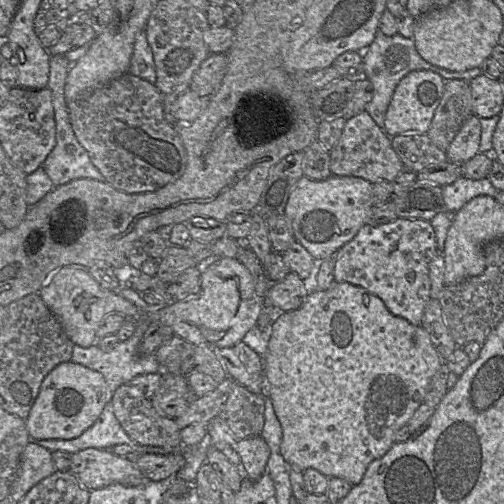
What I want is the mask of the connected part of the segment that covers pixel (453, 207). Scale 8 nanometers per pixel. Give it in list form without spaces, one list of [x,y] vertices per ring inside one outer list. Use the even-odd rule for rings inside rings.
[[[461,176],[455,182],[442,186],[445,210],[455,213],[477,196],[495,198],[498,192],[488,178],[473,180]]]

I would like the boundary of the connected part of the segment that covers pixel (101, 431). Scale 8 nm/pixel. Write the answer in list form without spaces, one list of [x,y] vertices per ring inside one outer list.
[[[110,402],[104,407],[96,422],[77,438],[70,440],[37,440],[30,438],[30,441],[51,452],[64,451],[69,454],[75,454],[89,448],[110,449],[124,444],[129,445],[141,454],[163,454],[161,448],[143,447],[134,442],[119,423]]]

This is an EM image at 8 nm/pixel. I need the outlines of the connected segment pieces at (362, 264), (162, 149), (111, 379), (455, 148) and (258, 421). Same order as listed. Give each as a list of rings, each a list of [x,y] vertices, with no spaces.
[[[398,217],[379,226],[365,224],[353,239],[336,252],[334,281],[347,282],[366,289],[379,297],[393,315],[404,318],[413,325],[422,326],[424,310],[431,298],[429,264],[437,253],[435,231],[430,221]]]
[[[129,73],[123,74],[122,76],[111,80],[106,85],[85,95],[84,97],[71,102],[68,107],[68,114],[74,134],[79,143],[87,151],[92,164],[102,174],[102,176],[104,177],[104,181],[110,184],[116,190],[128,194],[153,192],[171,182],[174,182],[183,175],[187,162],[187,154],[183,146],[181,137],[178,133],[177,126],[170,124],[165,118],[163,100],[160,95],[160,92],[154,84],[151,84],[148,81],[141,79],[137,76],[131,75]]]
[[[138,320],[135,322],[135,326],[134,334],[129,339],[120,341],[110,351],[102,350],[97,343],[88,348],[74,345],[71,362],[81,364],[101,373],[104,376],[112,395],[119,386],[130,382],[139,375],[159,373],[160,364],[157,361],[155,354],[144,355],[141,354],[139,350],[139,345],[148,327],[148,320]]]
[[[471,115],[462,125],[446,150],[447,158],[454,164],[464,164],[479,153],[481,142],[480,118]]]
[[[239,383],[233,388],[216,418],[226,425],[237,440],[259,436],[264,426],[265,401],[263,394],[255,394]]]

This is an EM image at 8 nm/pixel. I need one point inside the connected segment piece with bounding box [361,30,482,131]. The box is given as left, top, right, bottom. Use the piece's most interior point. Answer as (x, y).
(388, 59)

